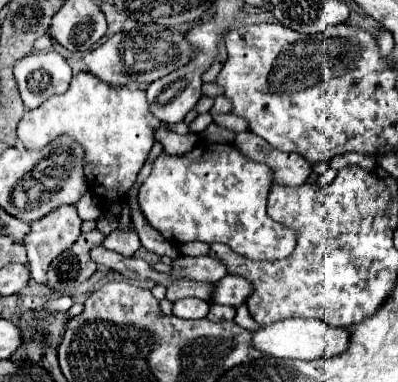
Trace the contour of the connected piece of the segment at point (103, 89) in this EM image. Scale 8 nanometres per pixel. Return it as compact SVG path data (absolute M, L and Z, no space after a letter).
M78 73L62 95L50 97L38 109L28 111L18 123L18 139L28 149L42 149L46 143L66 133L86 151L84 173L90 191L102 203L120 203L134 185L148 153L154 145L154 131L160 121L148 111L146 93L138 87L110 87L92 73Z

